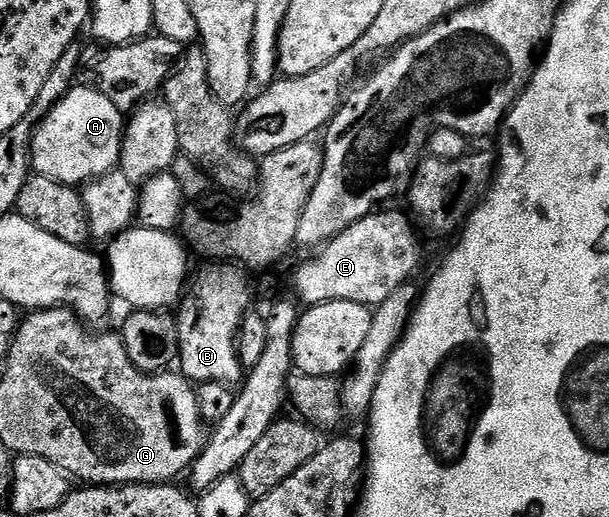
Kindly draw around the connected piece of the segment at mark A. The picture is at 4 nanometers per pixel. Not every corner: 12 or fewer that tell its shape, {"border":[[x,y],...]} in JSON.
{"border":[[79,84],[36,125],[34,173],[76,188],[116,169],[124,111]]}

